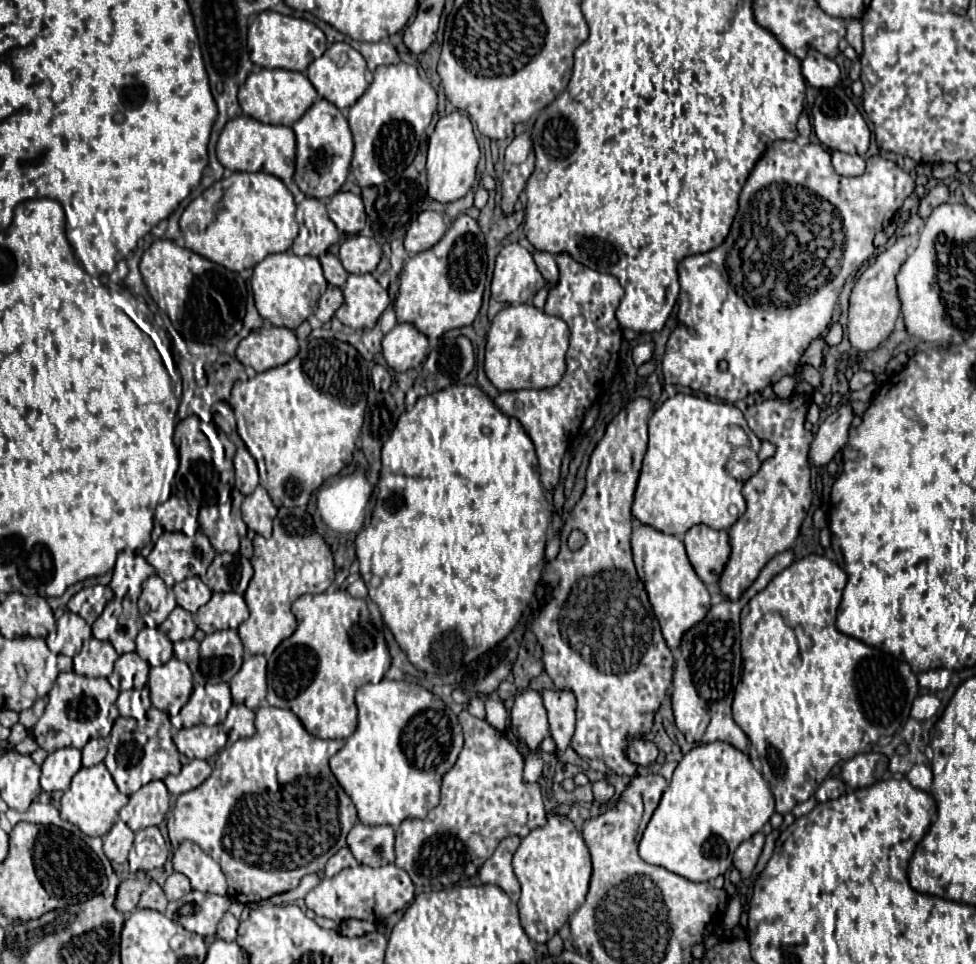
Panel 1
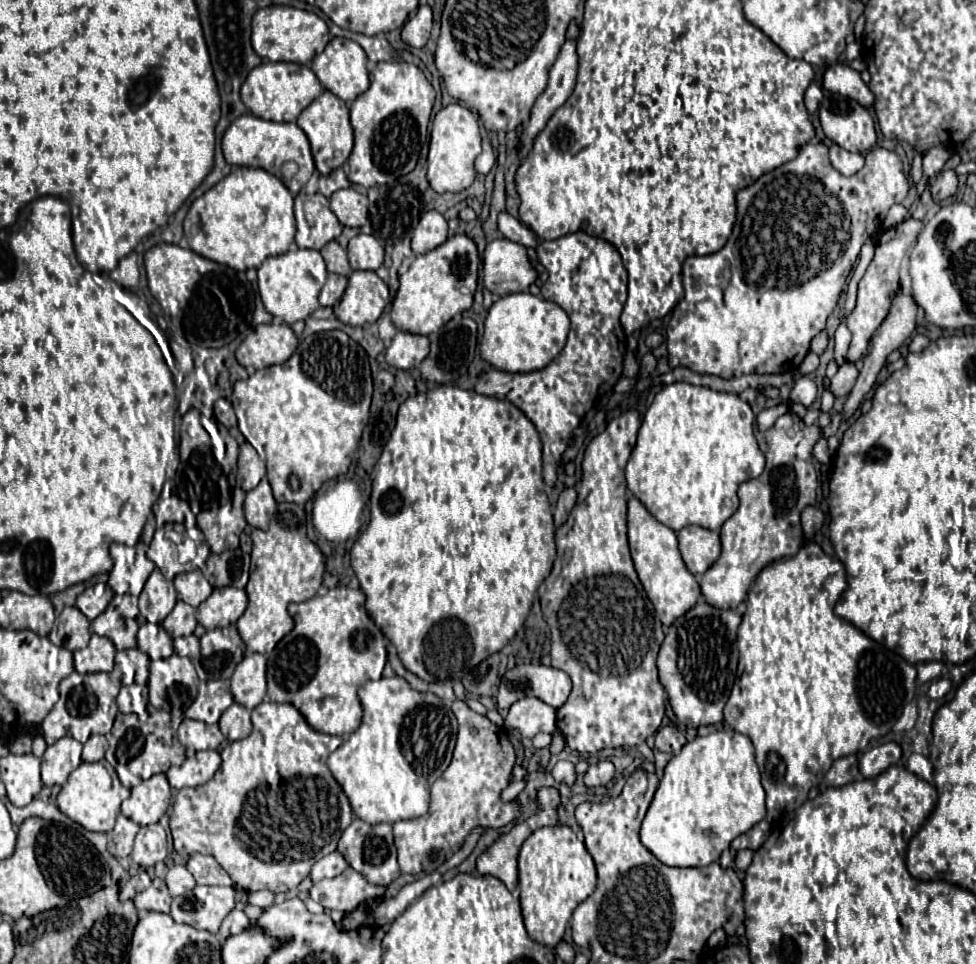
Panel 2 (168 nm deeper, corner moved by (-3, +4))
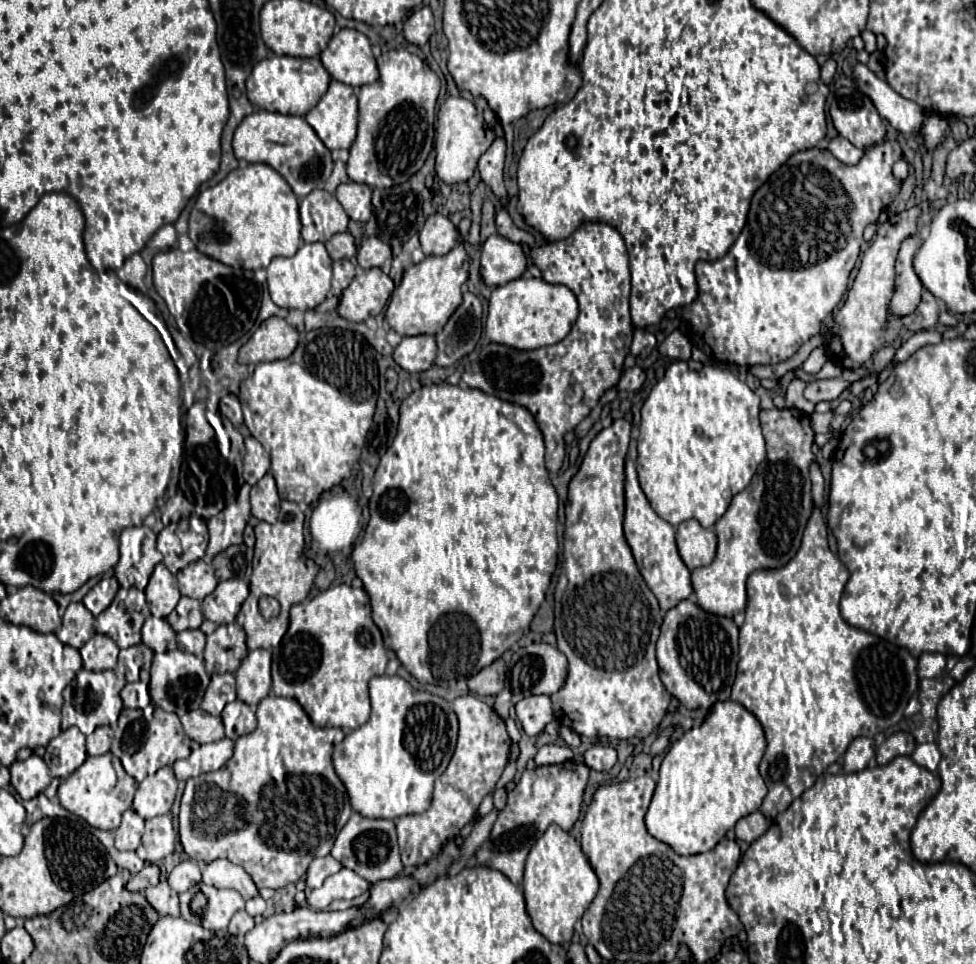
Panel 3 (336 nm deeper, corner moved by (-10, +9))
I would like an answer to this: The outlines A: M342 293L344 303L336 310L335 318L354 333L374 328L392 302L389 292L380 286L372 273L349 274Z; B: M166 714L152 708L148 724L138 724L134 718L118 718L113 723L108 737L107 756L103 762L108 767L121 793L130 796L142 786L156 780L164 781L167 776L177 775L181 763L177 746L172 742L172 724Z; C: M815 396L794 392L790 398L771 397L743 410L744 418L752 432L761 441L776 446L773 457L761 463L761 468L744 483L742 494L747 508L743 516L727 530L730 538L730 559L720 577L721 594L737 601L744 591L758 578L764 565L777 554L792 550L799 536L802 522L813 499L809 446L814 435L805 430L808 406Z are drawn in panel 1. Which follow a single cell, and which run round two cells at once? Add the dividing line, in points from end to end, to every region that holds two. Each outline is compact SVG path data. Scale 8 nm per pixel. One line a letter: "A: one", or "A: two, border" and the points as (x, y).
A: one
B: one
C: one

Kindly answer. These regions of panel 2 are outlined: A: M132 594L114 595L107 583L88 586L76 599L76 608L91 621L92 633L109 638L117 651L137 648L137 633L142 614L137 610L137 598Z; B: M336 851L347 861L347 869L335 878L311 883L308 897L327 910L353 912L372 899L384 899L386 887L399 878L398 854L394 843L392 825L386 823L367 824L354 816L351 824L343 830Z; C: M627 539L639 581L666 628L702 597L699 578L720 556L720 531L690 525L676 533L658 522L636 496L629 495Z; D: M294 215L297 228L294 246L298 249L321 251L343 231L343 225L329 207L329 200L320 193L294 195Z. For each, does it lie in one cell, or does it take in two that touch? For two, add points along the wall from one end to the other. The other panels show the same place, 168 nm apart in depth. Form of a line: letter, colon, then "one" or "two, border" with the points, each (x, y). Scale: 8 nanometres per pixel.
A: two, border (114, 595), (109, 600), (106, 608), (91, 621)
B: two, border (348, 867), (350, 866), (358, 871), (372, 885), (386, 886)
C: two, border (677, 533), (676, 540), (680, 558), (684, 565), (698, 578)
D: one

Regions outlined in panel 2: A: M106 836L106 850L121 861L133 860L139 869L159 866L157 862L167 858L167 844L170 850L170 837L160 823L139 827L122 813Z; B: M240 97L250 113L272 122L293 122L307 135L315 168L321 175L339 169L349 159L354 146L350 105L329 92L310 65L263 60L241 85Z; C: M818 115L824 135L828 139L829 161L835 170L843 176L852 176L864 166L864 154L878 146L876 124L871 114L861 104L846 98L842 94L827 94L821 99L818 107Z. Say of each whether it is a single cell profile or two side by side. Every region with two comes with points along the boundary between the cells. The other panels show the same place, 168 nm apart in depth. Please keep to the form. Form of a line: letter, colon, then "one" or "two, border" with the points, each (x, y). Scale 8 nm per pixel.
A: two, border (140, 827), (134, 837), (129, 858)
B: two, border (325, 88), (296, 118), (296, 122)
C: two, border (829, 142), (837, 143), (849, 151), (863, 155)

